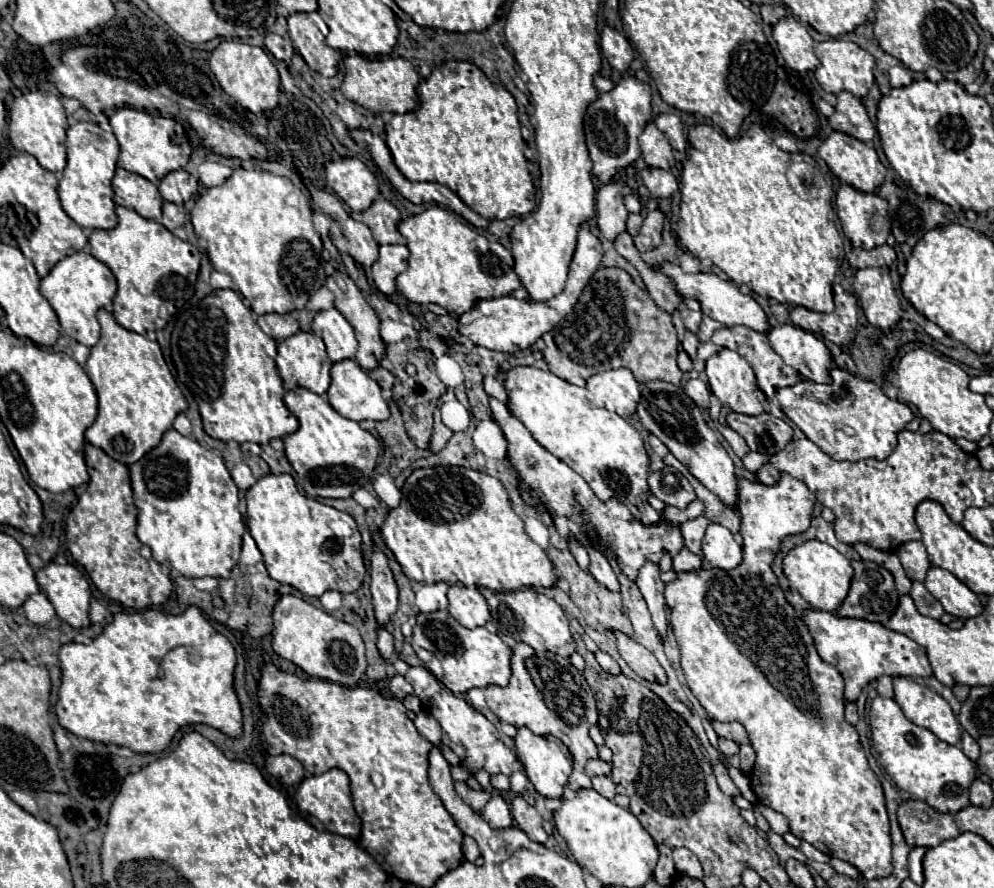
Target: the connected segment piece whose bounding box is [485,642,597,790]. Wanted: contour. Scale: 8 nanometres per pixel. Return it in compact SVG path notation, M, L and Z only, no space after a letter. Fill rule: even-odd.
M517 642L511 656L509 684L505 688L493 684L487 686L485 700L499 720L517 728L527 726L539 736L551 734L559 738L573 756L573 772L567 780L567 786L571 790L591 788L591 778L585 774L585 762L589 758L597 758L597 746L589 738L589 726L597 724L597 708L587 680L569 662L569 658L551 652L535 652L531 646Z

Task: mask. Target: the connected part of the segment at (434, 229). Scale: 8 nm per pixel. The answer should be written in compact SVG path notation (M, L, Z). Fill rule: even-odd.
M433 206L403 220L399 232L407 238L411 256L409 268L397 276L397 290L415 304L435 302L449 314L461 316L479 300L501 298L521 286L513 270L513 254L499 242L487 240L455 212Z

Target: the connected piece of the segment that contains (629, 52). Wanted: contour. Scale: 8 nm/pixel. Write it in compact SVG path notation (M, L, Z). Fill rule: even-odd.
M605 26L601 34L601 52L609 60L611 68L619 72L625 72L633 60L633 48L629 40L609 26Z

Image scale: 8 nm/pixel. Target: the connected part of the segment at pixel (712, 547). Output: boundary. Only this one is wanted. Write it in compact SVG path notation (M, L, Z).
M709 524L703 538L703 556L713 568L731 570L741 564L741 546L729 528Z

